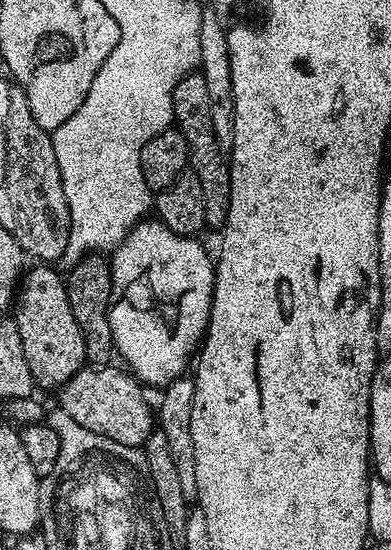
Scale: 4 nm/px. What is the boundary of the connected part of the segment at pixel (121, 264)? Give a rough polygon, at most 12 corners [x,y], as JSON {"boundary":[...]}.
{"boundary":[[144,219],[114,246],[109,327],[144,386],[188,372],[215,261]]}

